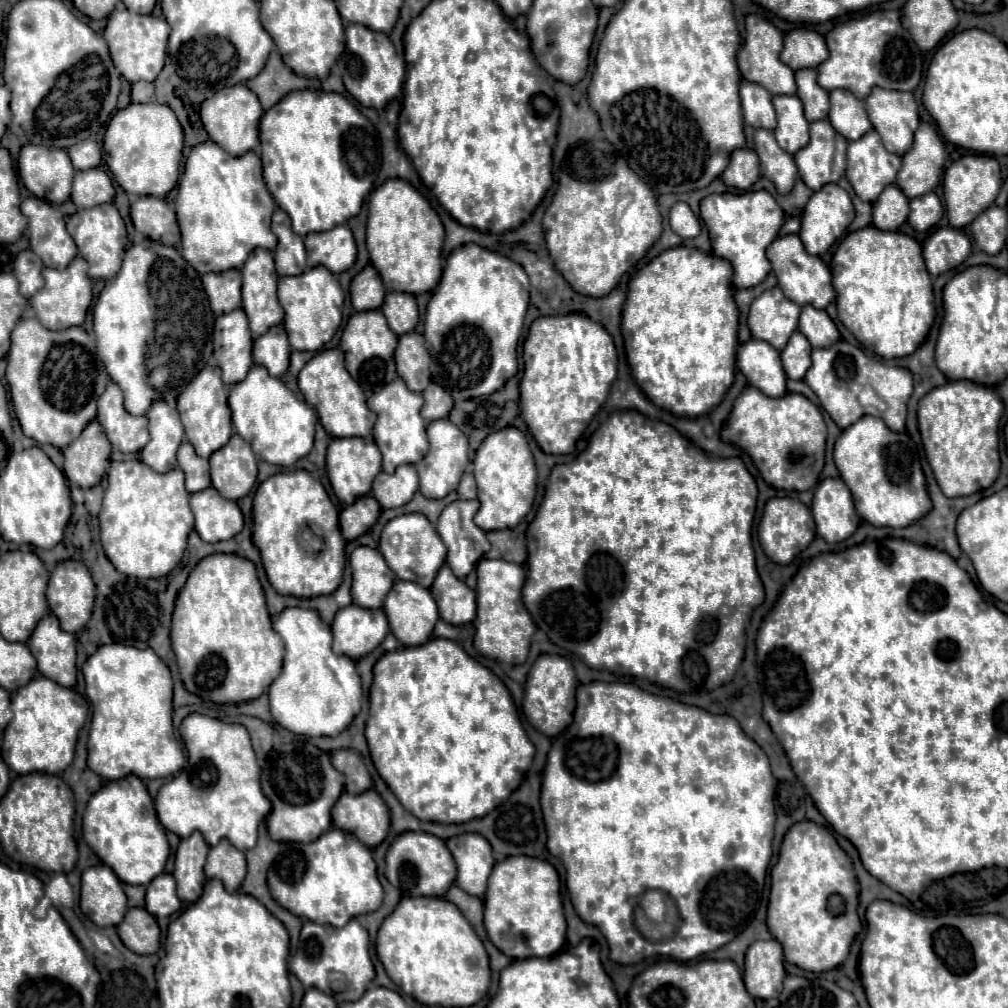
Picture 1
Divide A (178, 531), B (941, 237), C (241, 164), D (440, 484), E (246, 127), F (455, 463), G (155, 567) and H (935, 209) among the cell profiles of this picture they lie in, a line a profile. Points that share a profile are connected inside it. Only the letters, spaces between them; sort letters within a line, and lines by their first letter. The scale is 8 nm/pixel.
A G
B
C
D F
E
H

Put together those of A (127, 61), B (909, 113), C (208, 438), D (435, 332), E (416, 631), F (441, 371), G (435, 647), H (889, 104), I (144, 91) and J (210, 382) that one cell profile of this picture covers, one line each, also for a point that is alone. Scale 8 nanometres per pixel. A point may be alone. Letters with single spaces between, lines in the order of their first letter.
A
B H
C J
D F
E
G
I

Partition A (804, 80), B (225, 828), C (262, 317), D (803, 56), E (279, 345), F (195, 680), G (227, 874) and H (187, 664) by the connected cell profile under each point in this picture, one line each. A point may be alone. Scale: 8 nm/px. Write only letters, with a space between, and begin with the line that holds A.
A
B
C
D
E
F H
G

